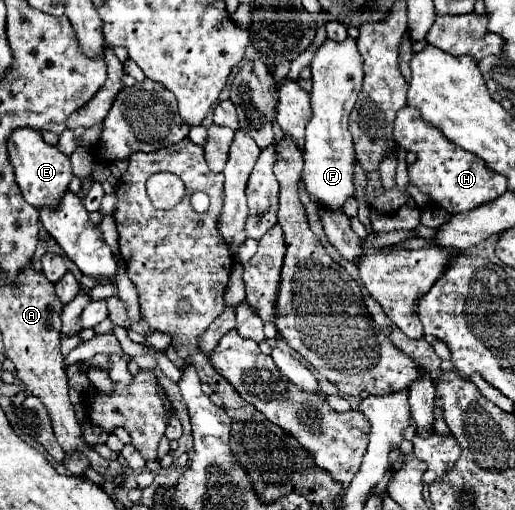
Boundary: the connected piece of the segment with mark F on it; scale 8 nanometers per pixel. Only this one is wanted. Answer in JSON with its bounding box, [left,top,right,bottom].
[303,37,363,209]

